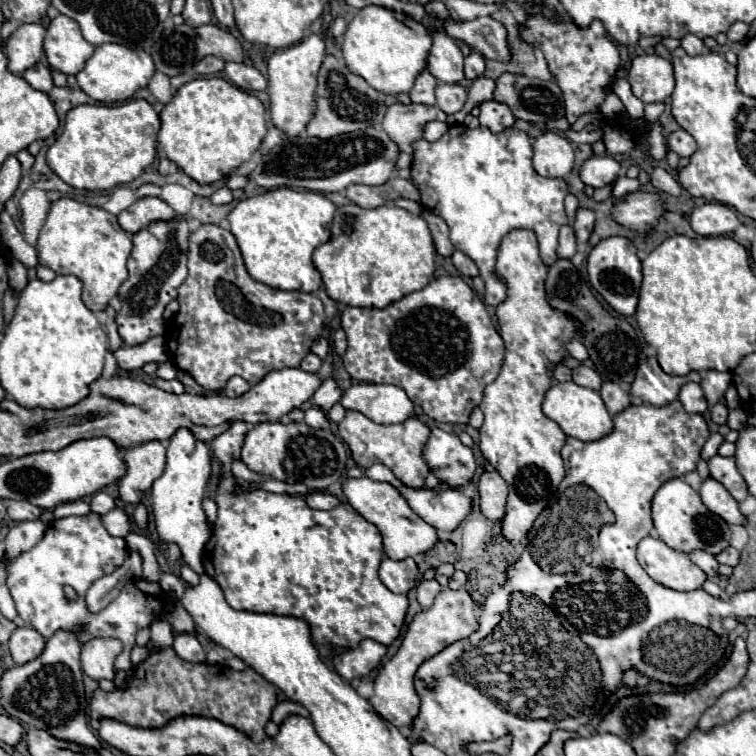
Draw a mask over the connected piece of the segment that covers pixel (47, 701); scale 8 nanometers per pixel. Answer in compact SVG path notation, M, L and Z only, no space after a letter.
M57 630L35 660L9 668L1 678L1 704L5 714L19 720L25 728L43 728L55 738L77 742L81 746L101 748L101 740L91 732L85 716L85 690L81 670L79 632Z

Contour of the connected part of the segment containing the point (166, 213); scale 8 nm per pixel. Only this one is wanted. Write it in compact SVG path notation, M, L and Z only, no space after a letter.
M147 196L147 198L139 198L127 210L123 210L117 218L119 218L119 224L125 232L135 234L143 226L147 226L149 222L169 220L175 216L177 216L175 210L167 202L163 202L161 198L155 198L155 196Z

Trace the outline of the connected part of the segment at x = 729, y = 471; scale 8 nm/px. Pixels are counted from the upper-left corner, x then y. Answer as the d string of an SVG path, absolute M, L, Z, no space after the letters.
M713 456L709 460L709 472L711 478L721 482L737 502L743 502L749 496L749 490L745 486L745 480L737 472L733 456Z

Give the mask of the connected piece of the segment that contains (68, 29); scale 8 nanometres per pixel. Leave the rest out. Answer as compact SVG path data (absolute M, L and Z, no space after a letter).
M59 14L47 26L45 38L45 56L53 70L65 74L77 74L95 46L85 42L77 22L65 14Z

